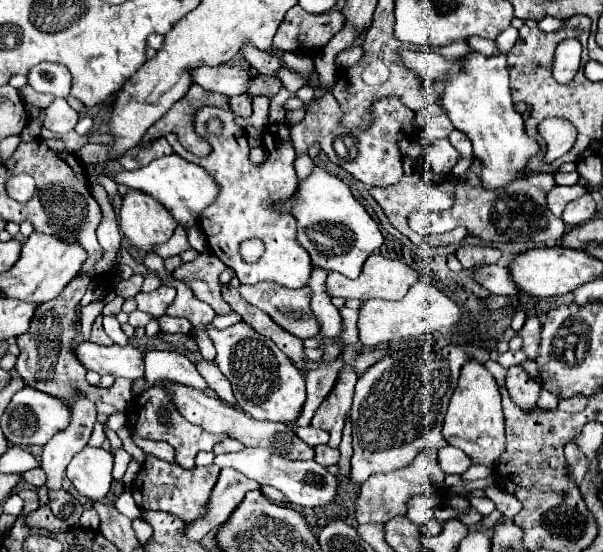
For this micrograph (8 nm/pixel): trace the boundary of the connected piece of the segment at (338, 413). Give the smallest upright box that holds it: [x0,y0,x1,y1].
[311,365,357,447]

